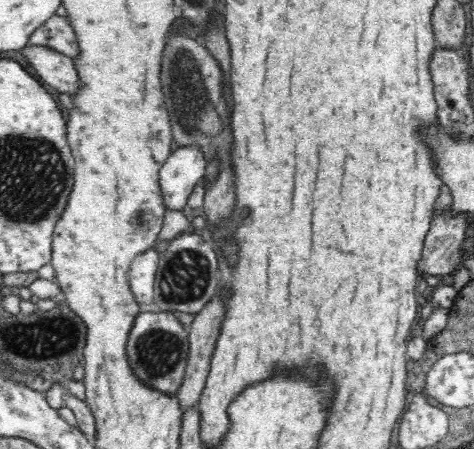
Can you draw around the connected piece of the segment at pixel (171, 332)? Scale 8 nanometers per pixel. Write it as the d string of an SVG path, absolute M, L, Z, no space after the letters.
M140 312L129 334L127 359L135 375L147 385L165 393L177 393L185 378L189 349L188 331L173 312Z

